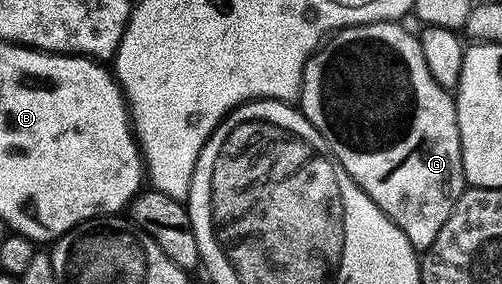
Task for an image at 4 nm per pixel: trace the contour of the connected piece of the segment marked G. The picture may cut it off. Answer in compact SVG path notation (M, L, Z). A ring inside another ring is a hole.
M397 22L363 24L336 33L305 66L305 82L301 85L299 108L315 126L315 130L319 130L319 134L323 134L323 138L329 143L329 149L333 151L337 161L345 167L349 177L363 189L367 198L371 198L371 202L375 202L375 206L379 206L379 210L383 210L385 217L396 228L403 230L407 242L411 242L413 248L427 250L433 245L435 238L439 238L443 226L447 226L447 218L451 218L455 206L461 200L461 195L467 190L463 170L463 146L459 134L459 118L454 93L450 89L439 86L439 82L435 82L435 78L431 78L431 70L427 70L427 58L423 58L420 39L401 27L405 26Z

